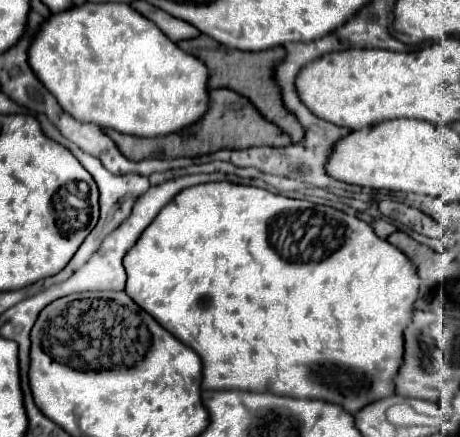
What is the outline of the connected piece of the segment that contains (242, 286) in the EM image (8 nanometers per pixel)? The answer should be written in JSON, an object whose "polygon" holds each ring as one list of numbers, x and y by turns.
{"polygon":[[229,182,191,186,161,208,161,212,145,228,143,236,139,236,133,248,129,248,123,264,127,270,125,292,163,328,173,332,173,336,177,336,183,344,187,344,201,356,203,390,267,390,271,394,291,398,317,398,339,404,351,414,361,410,365,404,391,396,395,392,393,378,401,366,403,330,411,320,411,310,419,296,419,278,415,274,415,266,401,250,381,240,367,222,355,216,307,200,293,200,279,194,271,194,255,186,239,186]]}

